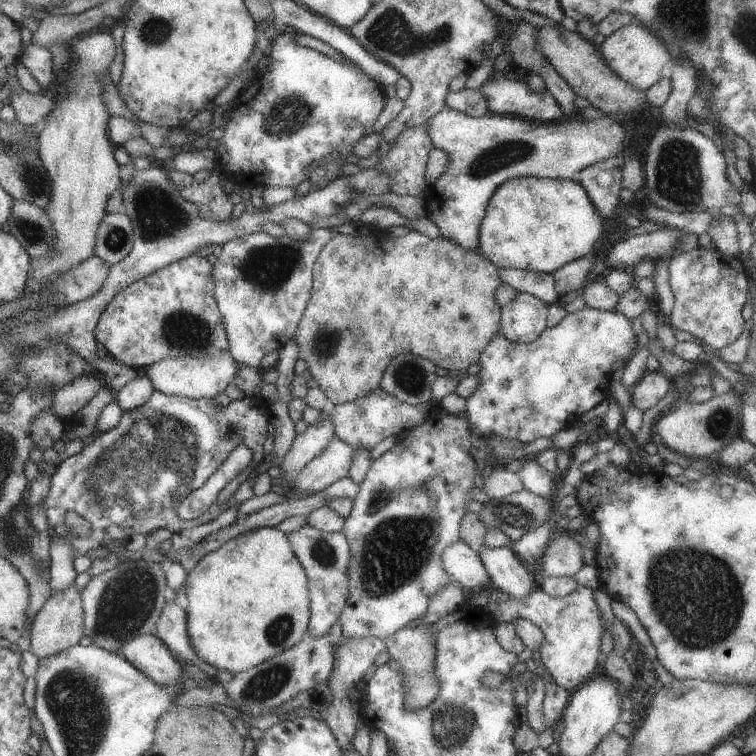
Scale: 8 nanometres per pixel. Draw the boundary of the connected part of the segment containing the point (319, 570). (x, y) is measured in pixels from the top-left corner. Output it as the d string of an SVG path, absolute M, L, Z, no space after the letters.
M308 522L303 527L288 534L292 552L300 561L308 580L308 600L310 600L310 620L307 633L312 638L329 635L329 630L338 620L348 598L348 564L350 564L350 546L342 531L324 532L312 528Z

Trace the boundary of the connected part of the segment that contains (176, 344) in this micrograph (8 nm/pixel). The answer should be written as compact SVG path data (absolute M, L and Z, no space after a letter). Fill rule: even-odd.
M192 254L129 284L110 301L102 313L95 327L96 342L106 348L109 357L133 369L144 368L166 358L208 358L220 352L229 352L226 332L214 298L212 271L213 264L208 262L205 254Z

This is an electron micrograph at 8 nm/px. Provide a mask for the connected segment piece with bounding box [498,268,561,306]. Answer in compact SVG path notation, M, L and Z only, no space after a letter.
M498 268L498 276L502 284L515 288L517 292L530 293L549 306L561 302L556 292L553 274L516 268Z

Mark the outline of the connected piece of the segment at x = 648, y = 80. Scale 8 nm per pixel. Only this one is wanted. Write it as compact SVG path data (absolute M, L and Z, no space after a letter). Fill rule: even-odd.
M630 23L607 36L601 45L597 46L602 61L616 74L620 80L628 82L636 90L648 90L662 78L662 68L672 60L668 46L662 43L656 34L646 30L638 23Z

